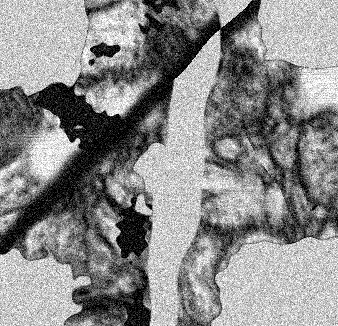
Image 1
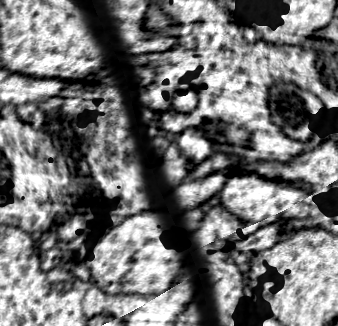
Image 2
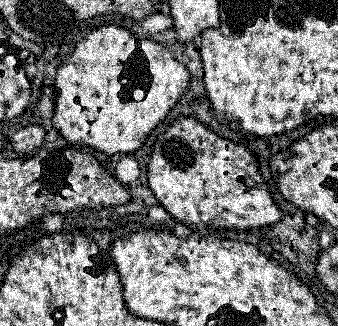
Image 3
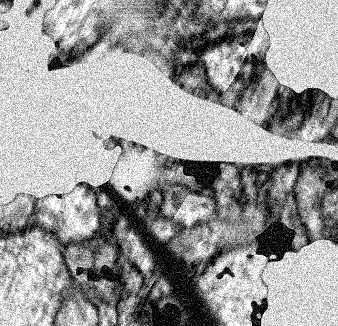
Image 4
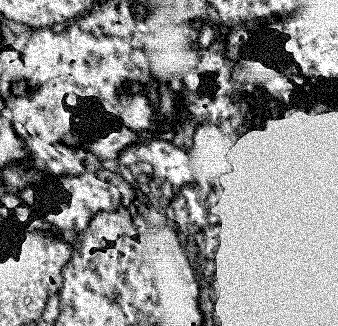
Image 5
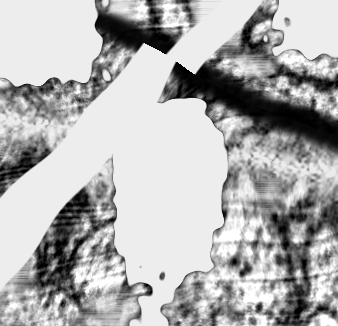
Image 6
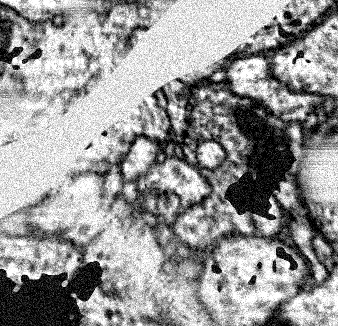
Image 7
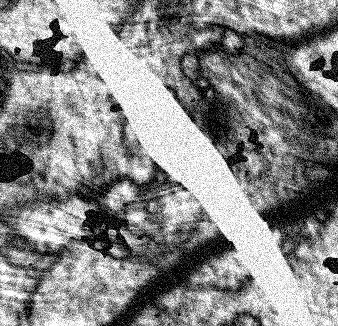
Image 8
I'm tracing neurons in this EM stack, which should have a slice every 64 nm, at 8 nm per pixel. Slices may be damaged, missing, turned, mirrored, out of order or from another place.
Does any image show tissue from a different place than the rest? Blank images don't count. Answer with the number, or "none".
3

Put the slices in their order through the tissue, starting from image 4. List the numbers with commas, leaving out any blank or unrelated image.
4, 1, 7, 5, 8, 2, 6

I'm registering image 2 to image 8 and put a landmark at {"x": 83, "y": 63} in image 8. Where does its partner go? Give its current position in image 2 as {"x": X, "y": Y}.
{"x": 237, "y": 35}

